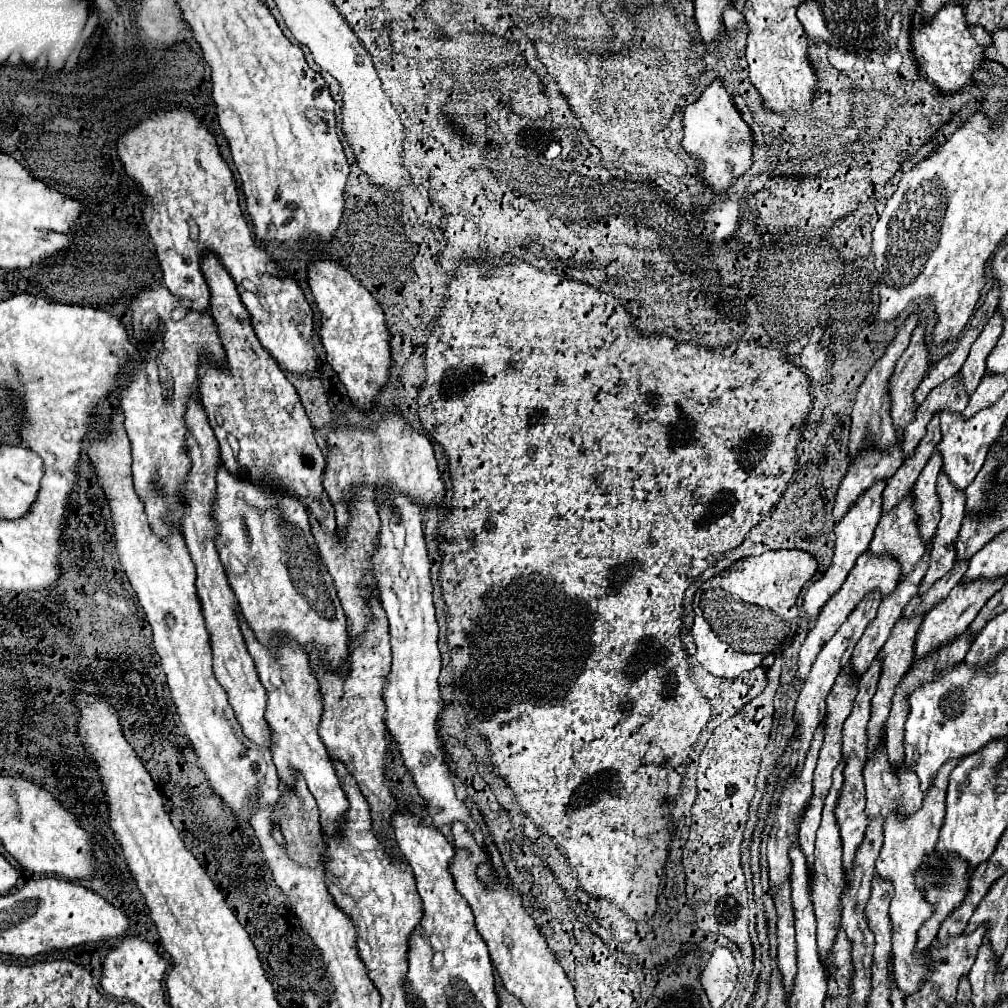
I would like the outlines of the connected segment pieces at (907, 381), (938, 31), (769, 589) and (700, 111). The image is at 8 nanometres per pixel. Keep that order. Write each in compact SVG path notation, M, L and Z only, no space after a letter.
M923 326L913 330L909 348L897 360L889 382L889 414L895 432L903 432L915 414L913 392L927 374L927 344L923 340Z
M945 6L935 14L931 22L923 22L919 32L913 36L915 60L933 84L947 92L955 94L973 84L973 72L983 68L985 48L991 46L991 36L983 28L971 28L965 20L961 6Z
M773 550L763 552L761 556L741 558L721 574L707 580L707 586L719 586L719 590L727 590L727 594L735 594L735 598L743 598L743 602L751 602L751 606L763 606L763 610L771 610L771 614L779 614L787 626L791 626L791 638L797 632L799 610L797 596L803 584L817 572L817 560L803 550Z
M719 76L701 92L701 96L693 104L685 108L683 132L685 136L681 146L689 156L695 158L697 166L703 166L699 180L713 192L727 190L753 164L753 132L743 120L739 108L735 106Z

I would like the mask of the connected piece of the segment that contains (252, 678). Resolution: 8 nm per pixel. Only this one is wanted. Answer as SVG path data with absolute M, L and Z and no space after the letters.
M189 402L187 414L187 448L193 460L193 468L187 478L187 514L183 518L183 536L187 542L187 548L191 552L191 558L197 566L197 592L203 606L203 616L207 622L207 630L211 634L211 648L213 648L213 672L219 684L225 688L229 696L229 704L233 706L233 712L245 732L245 736L259 744L271 748L271 726L267 726L265 710L267 710L267 692L263 684L259 682L259 674L255 670L255 662L247 650L247 644L243 642L243 634L239 630L239 618L235 618L235 610L239 610L239 602L227 582L227 574L223 570L223 564L219 560L217 552L217 524L213 522L213 502L215 502L215 470L221 466L219 456L219 444L217 438L207 422L205 410L199 402Z

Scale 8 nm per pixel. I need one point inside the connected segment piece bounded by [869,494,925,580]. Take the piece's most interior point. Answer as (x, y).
(896, 535)

